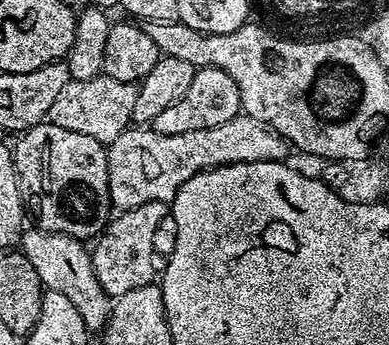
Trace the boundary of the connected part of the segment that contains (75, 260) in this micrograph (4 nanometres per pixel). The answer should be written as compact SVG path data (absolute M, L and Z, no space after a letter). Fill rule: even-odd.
M30 226L22 233L20 251L24 258L28 258L28 262L32 262L36 274L40 274L43 289L64 294L64 298L68 298L68 302L80 310L80 318L84 318L87 329L105 329L106 321L110 319L112 300L96 278L91 249L83 241L74 236L46 232L40 227Z

